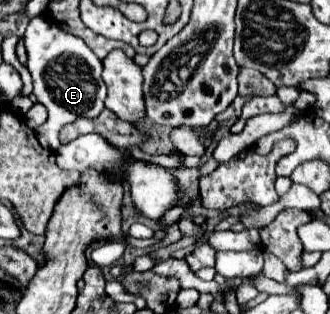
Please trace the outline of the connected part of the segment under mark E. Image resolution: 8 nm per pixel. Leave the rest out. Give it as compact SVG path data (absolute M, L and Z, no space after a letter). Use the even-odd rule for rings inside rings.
M36 16L30 20L24 32L24 46L28 52L26 68L34 82L34 96L48 110L48 120L42 124L36 134L38 142L56 152L60 148L58 132L64 124L74 122L76 118L96 118L104 110L106 86L102 82L102 62L98 56L82 42L78 36L72 36L60 30L52 20Z

